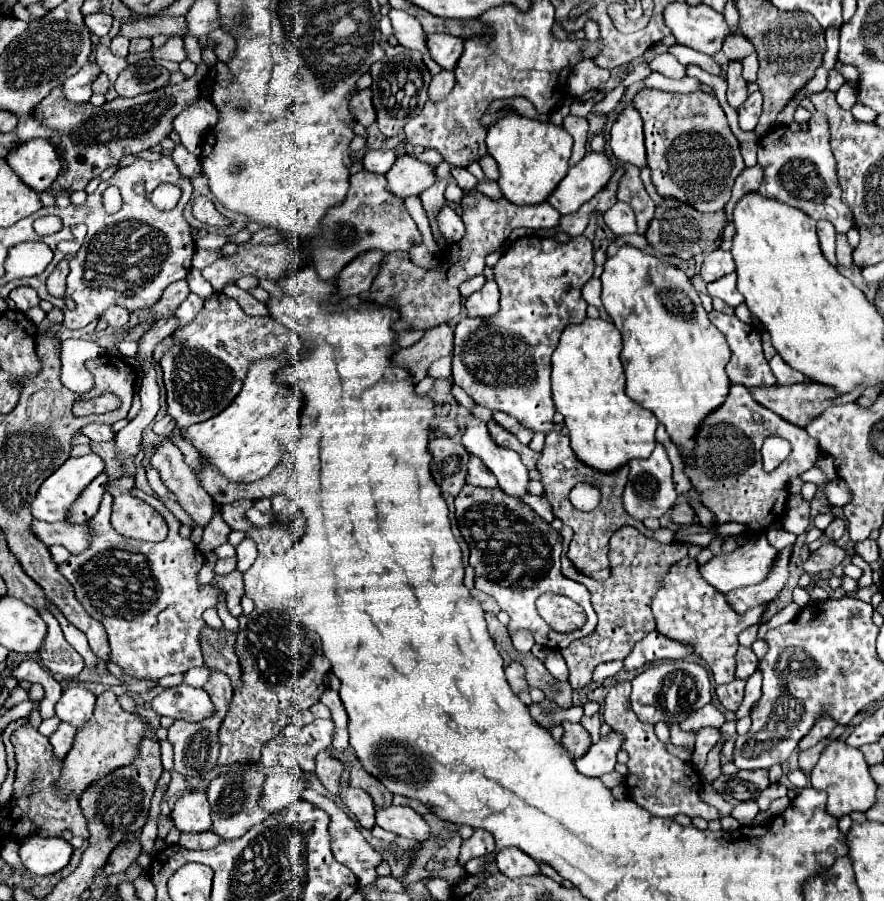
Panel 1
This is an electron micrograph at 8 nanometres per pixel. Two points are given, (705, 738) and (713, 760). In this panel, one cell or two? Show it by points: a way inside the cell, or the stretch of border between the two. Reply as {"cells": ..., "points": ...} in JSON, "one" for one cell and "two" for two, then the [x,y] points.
{"cells":"two","points":[[700,774],[703,772],[703,769],[706,765],[708,753],[720,740]]}

